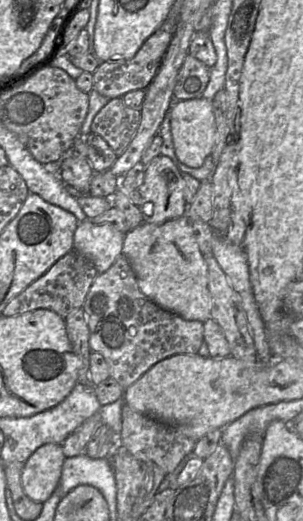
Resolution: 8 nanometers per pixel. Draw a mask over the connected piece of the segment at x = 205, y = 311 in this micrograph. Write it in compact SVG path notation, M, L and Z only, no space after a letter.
M188 216L156 225L143 222L124 235L122 254L130 263L140 291L160 308L185 320L204 323L211 317L212 299L208 288L208 269L194 238Z

